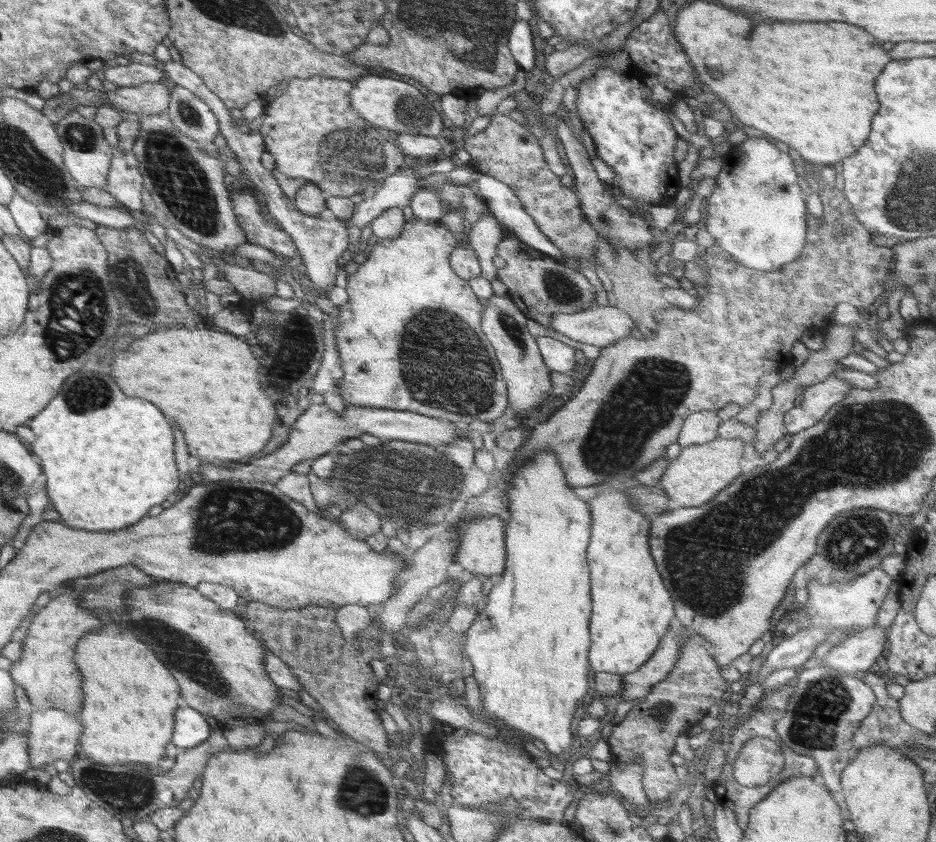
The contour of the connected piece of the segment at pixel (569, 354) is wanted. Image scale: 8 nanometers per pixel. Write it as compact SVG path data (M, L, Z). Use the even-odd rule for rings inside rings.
M551 336L536 338L538 350L541 352L544 364L550 371L573 375L576 366L576 350Z

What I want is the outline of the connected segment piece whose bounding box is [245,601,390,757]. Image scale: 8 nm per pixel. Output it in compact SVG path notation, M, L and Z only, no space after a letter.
M250 601L245 619L272 654L282 659L297 676L303 690L320 704L323 716L329 716L342 732L368 746L380 756L390 752L388 734L382 724L377 704L377 686L369 662L374 657L357 651L343 639L335 623L336 608L308 605L299 609L279 609L269 604Z

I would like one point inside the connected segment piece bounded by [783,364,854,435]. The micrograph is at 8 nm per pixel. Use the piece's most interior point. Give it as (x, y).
(818, 399)

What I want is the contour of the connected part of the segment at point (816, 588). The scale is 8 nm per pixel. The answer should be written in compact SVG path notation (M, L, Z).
M879 566L851 581L830 583L828 586L816 582L816 580L810 580L810 584L806 586L806 590L810 594L808 602L804 605L798 604L797 610L792 613L792 618L798 620L801 629L813 626L844 629L846 626L854 626L854 624L864 628L871 627L875 624L878 609L894 581L895 579Z

